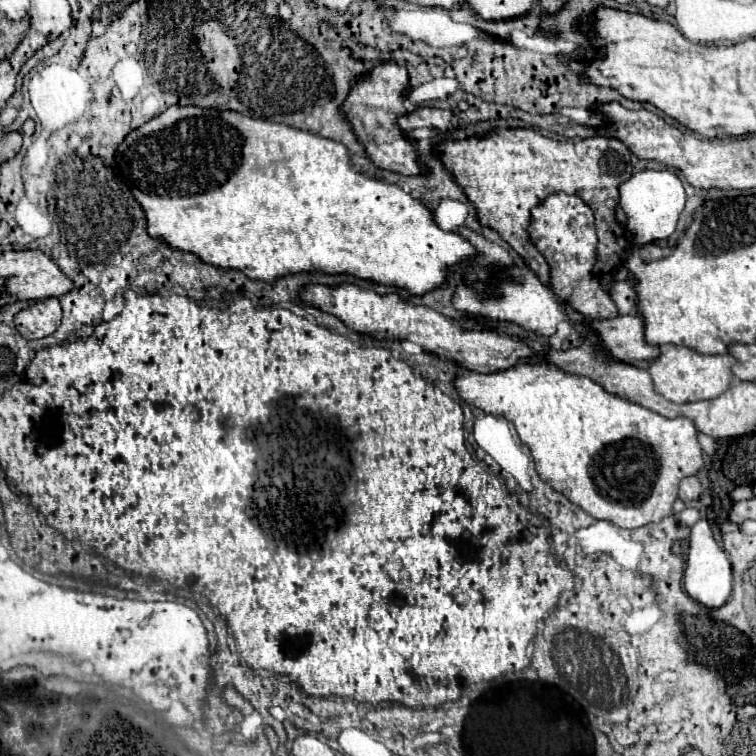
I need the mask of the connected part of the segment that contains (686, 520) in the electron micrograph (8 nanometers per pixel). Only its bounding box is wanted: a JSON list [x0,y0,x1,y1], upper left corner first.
[679,508,701,526]

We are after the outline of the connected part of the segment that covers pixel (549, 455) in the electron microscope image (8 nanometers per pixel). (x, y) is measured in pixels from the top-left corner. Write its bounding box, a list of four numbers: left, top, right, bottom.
[455,364,703,530]

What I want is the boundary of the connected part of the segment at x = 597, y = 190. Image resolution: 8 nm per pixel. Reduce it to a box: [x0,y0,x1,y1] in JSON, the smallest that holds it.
[437,128,633,286]

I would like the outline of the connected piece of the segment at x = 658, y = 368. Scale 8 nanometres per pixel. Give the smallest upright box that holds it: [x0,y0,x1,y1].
[649,344,737,404]

